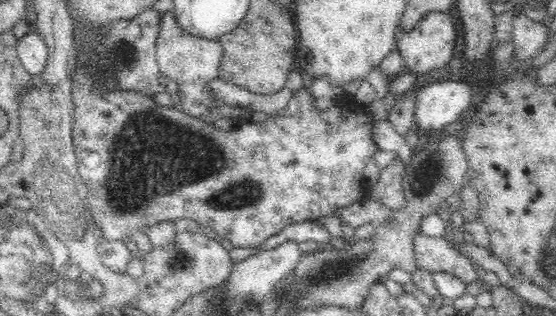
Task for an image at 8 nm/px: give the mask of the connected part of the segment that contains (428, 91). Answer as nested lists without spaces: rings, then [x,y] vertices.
[[[442,80],[417,93],[415,124],[422,130],[442,130],[471,107],[473,87],[468,82]]]

